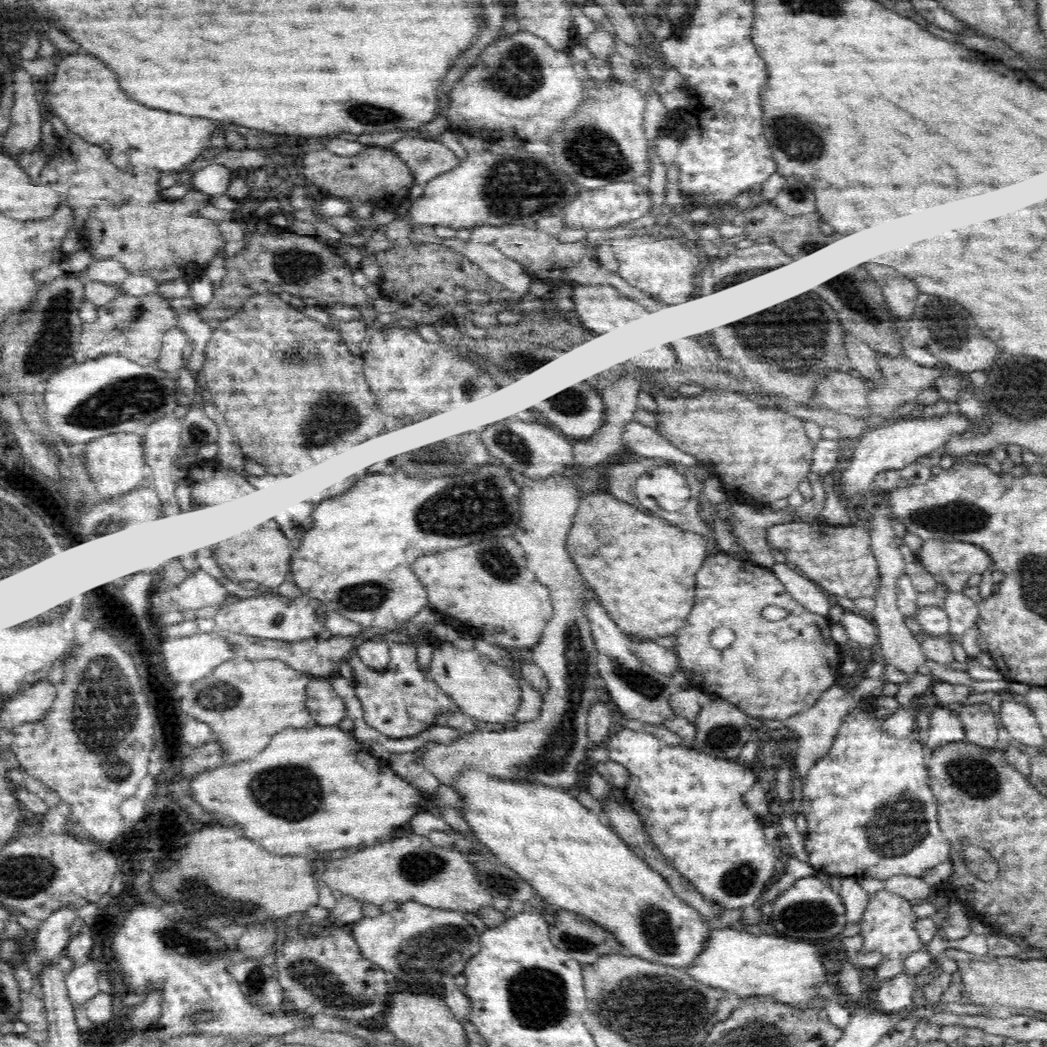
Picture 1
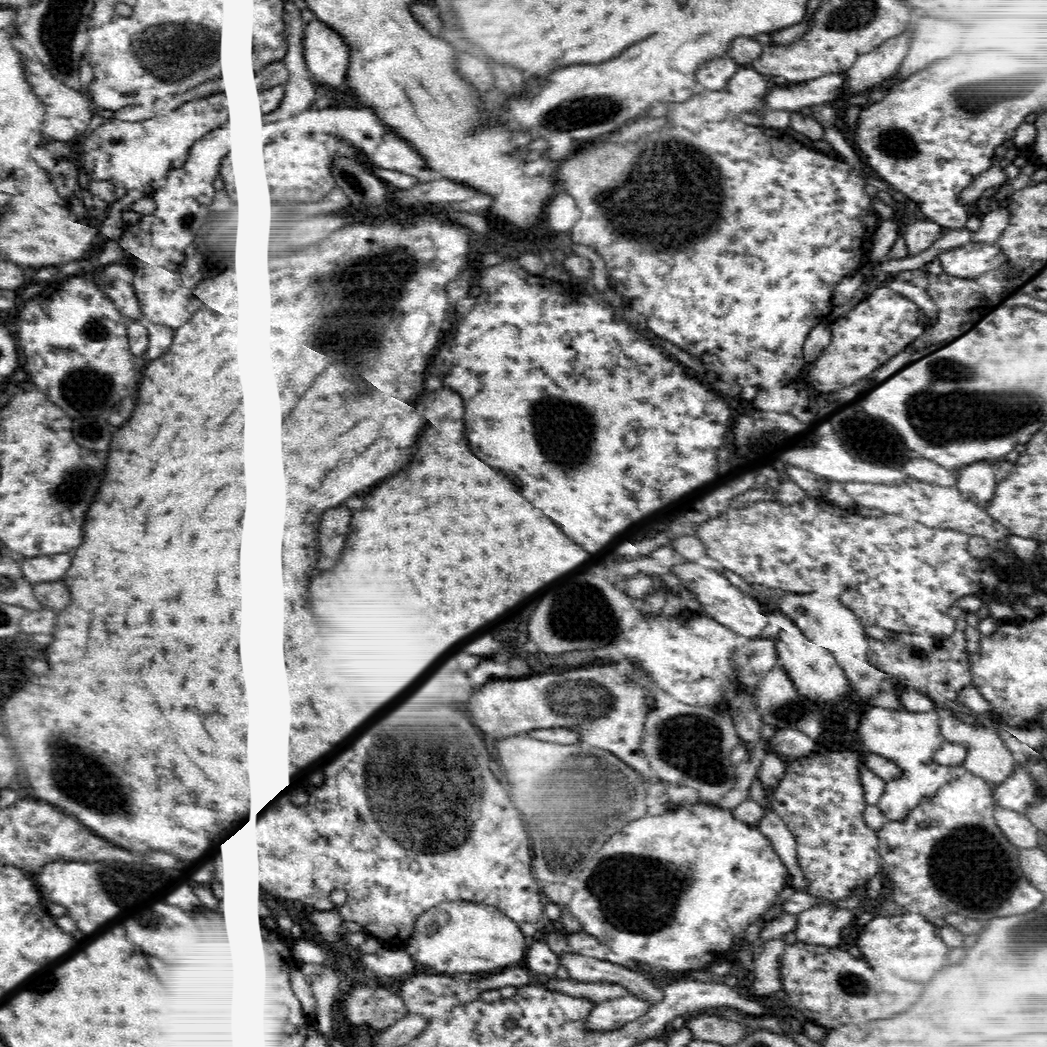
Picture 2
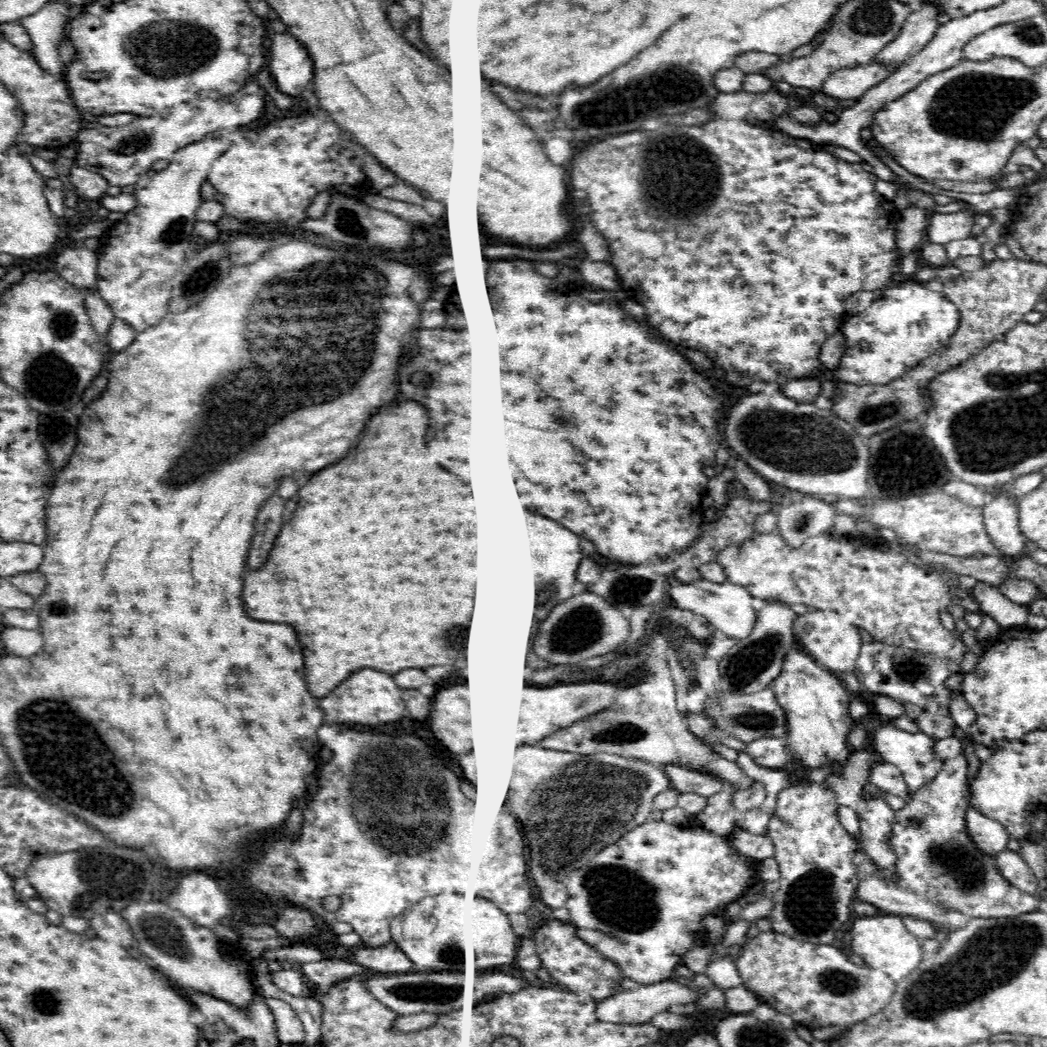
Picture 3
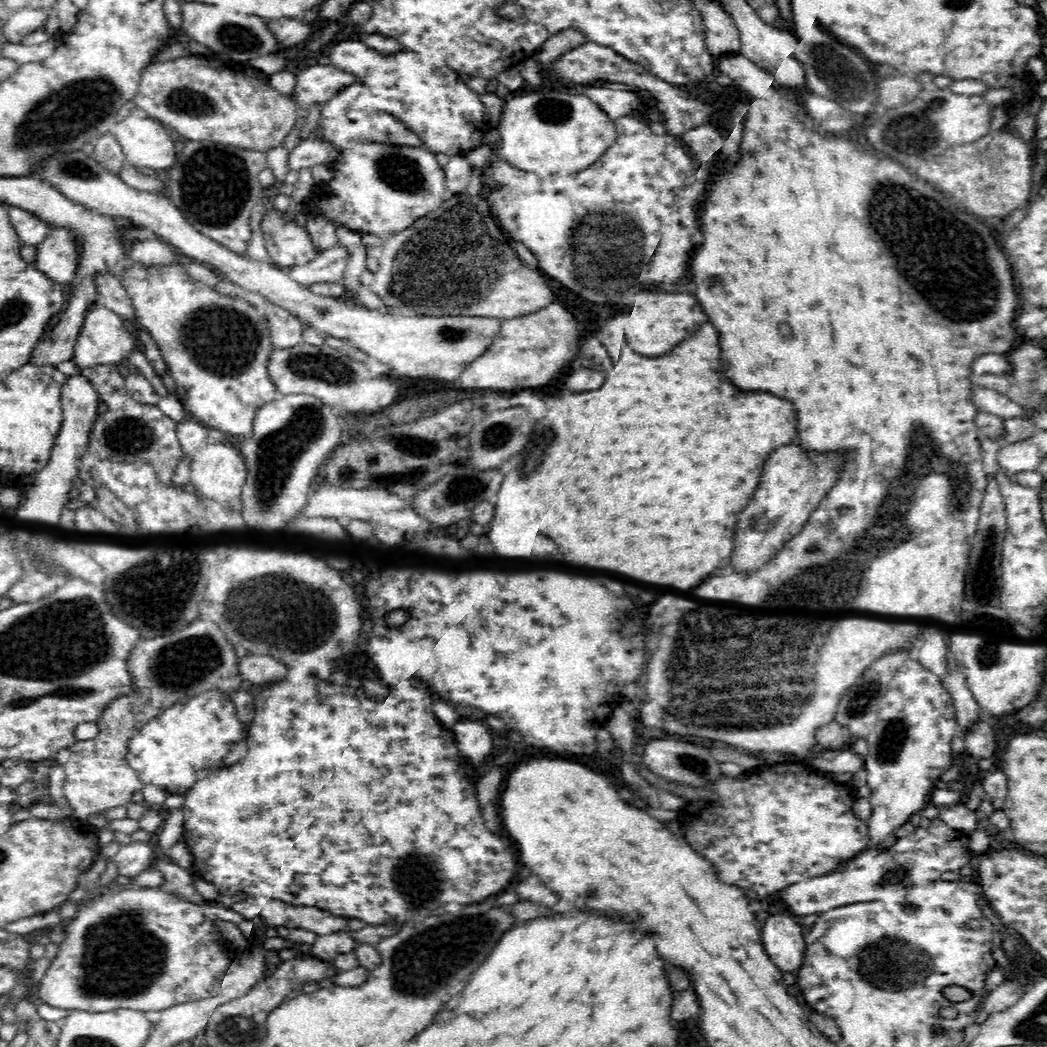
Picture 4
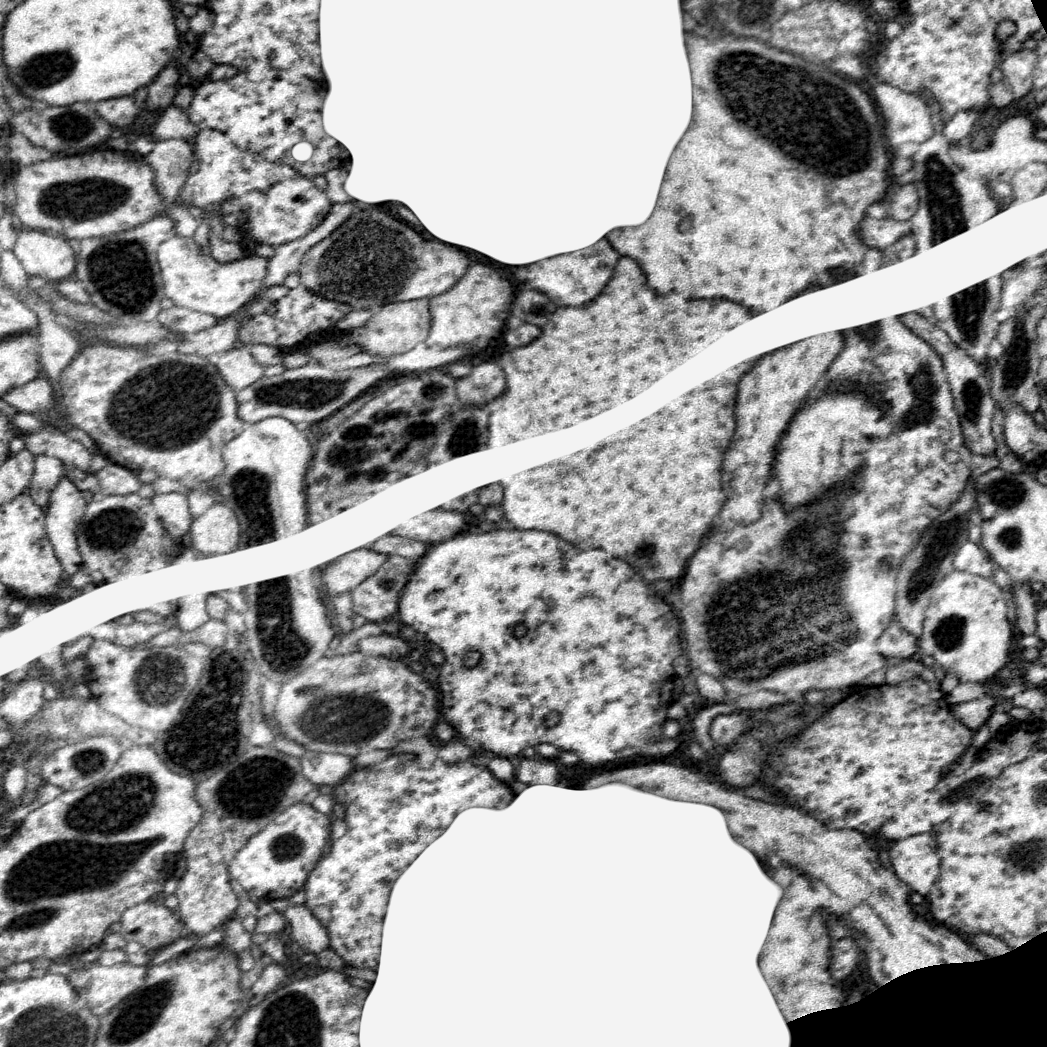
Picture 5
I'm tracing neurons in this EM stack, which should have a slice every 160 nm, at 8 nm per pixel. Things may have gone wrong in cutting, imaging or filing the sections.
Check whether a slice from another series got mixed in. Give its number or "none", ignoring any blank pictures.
1

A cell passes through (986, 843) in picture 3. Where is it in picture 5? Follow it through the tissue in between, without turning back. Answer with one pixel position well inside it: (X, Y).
(14, 362)

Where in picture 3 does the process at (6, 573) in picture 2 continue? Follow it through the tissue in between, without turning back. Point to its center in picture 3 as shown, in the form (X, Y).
(0, 590)

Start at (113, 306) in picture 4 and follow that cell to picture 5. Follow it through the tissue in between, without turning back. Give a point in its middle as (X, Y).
(36, 395)

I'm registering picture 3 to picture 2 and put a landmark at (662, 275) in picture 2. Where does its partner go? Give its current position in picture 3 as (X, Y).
(670, 272)

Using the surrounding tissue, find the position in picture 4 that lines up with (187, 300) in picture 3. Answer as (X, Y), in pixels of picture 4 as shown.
(861, 699)

